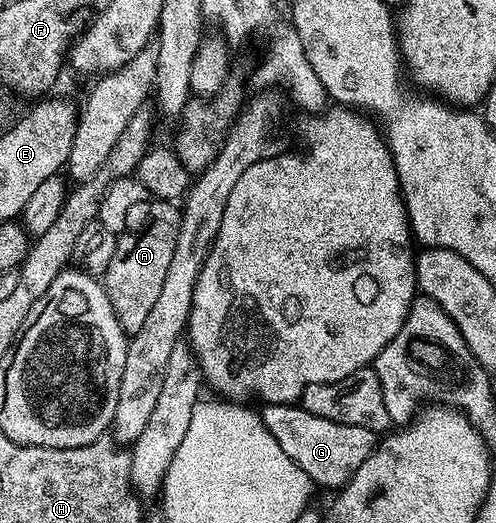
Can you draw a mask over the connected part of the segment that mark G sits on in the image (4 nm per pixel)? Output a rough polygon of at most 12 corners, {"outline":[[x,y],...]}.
{"outline":[[297,403],[268,404],[262,425],[317,487],[345,486],[375,429]]}

